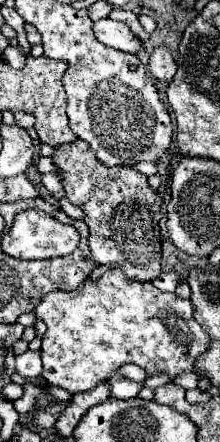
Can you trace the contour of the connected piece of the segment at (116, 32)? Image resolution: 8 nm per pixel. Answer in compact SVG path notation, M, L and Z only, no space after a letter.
M102 18L94 22L94 36L116 50L136 54L140 50L140 38L122 22L114 22L110 18Z

